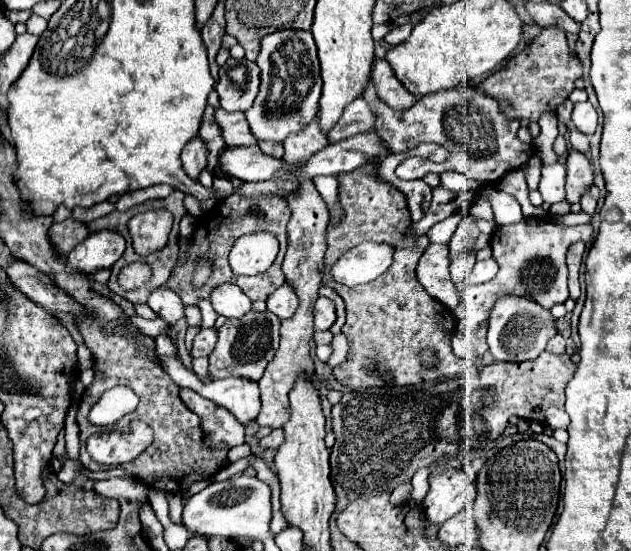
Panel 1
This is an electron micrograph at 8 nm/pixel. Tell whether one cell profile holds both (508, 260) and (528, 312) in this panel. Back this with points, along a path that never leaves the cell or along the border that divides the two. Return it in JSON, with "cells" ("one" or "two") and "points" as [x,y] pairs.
{"cells":"two","points":[[487,322],[498,299],[507,296],[525,297],[525,300],[535,301],[535,304],[550,310]]}

